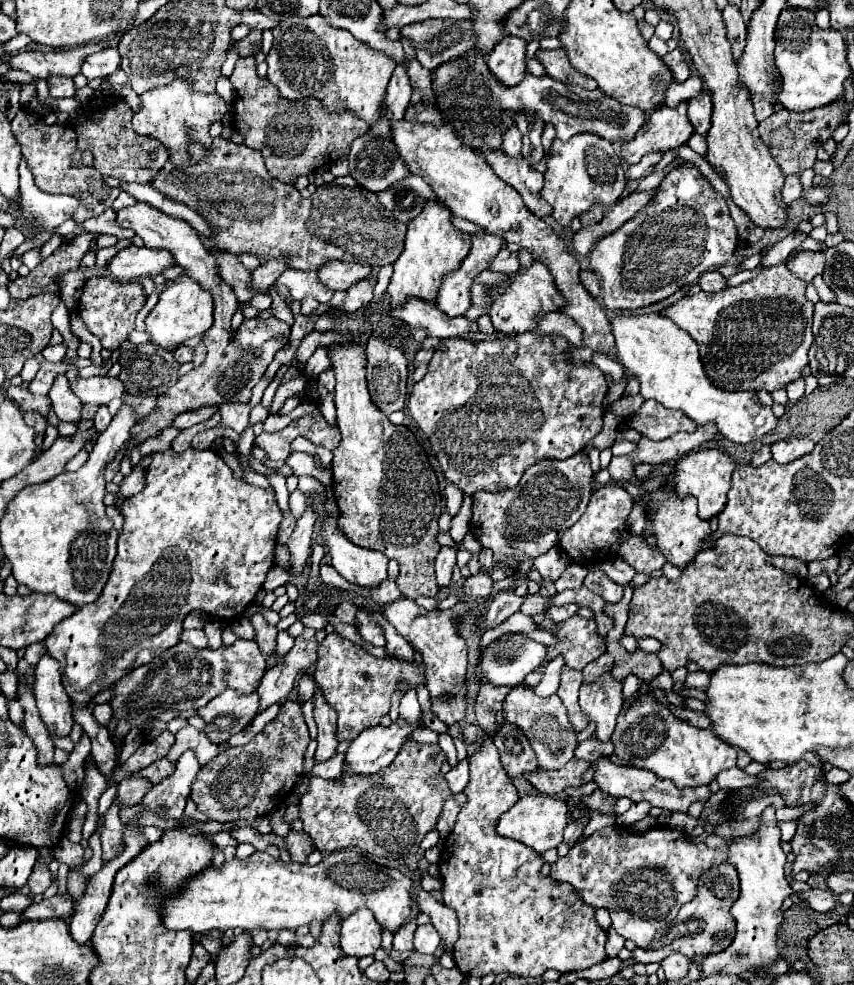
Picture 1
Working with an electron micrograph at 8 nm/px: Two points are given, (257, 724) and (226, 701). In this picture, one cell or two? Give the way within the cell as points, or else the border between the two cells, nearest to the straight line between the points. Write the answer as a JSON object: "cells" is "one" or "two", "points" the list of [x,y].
{"cells":"two","points":[[225,745],[232,736],[239,734],[239,732],[244,730],[258,713]]}

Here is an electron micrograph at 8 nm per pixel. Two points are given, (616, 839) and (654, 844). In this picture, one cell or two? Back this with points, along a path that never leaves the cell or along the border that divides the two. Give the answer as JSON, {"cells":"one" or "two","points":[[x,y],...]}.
{"cells":"one","points":[[632,852]]}

